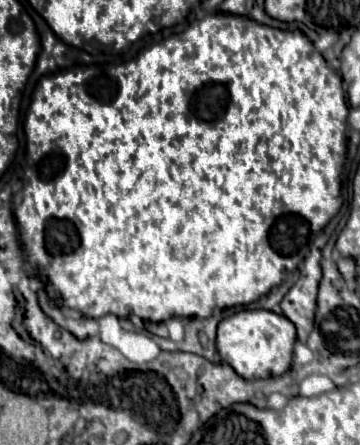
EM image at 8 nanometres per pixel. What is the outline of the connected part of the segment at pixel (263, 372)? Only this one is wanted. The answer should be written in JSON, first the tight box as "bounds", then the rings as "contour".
{"bounds":[218,310,296,380],"contour":[[[240,310],[218,324],[218,354],[224,364],[232,366],[244,380],[264,380],[282,376],[292,362],[292,348],[296,340],[294,324],[274,312]]]}

